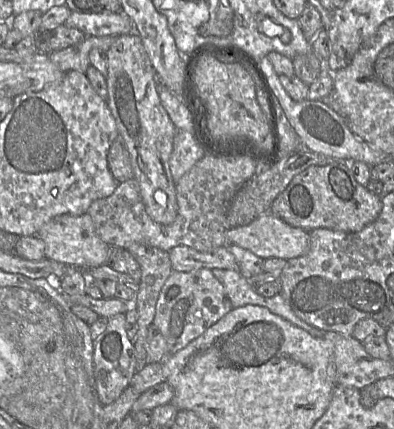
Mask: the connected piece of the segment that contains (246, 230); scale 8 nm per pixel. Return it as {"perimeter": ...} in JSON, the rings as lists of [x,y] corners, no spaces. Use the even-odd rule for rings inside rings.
{"perimeter":[[[270,212],[264,213],[245,226],[226,230],[226,245],[235,245],[252,252],[263,260],[281,258],[290,260],[305,255],[309,251],[309,231],[293,227]]]}

